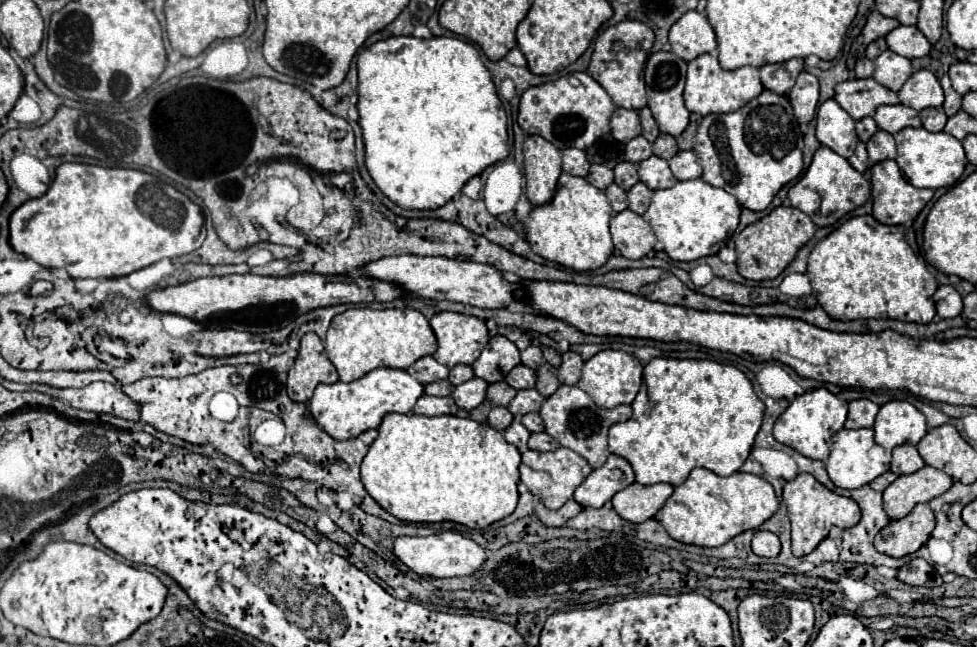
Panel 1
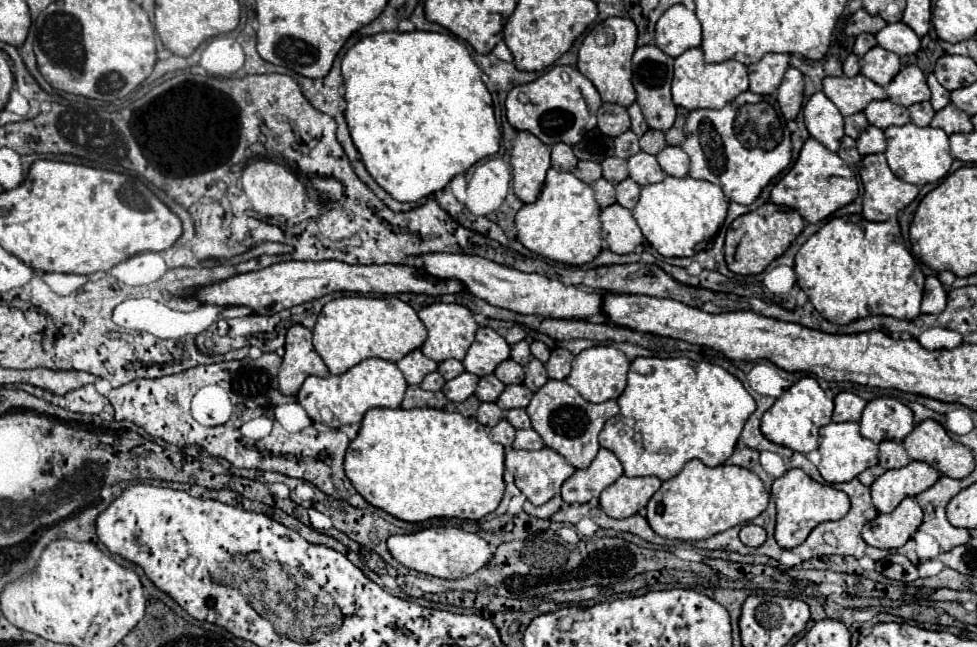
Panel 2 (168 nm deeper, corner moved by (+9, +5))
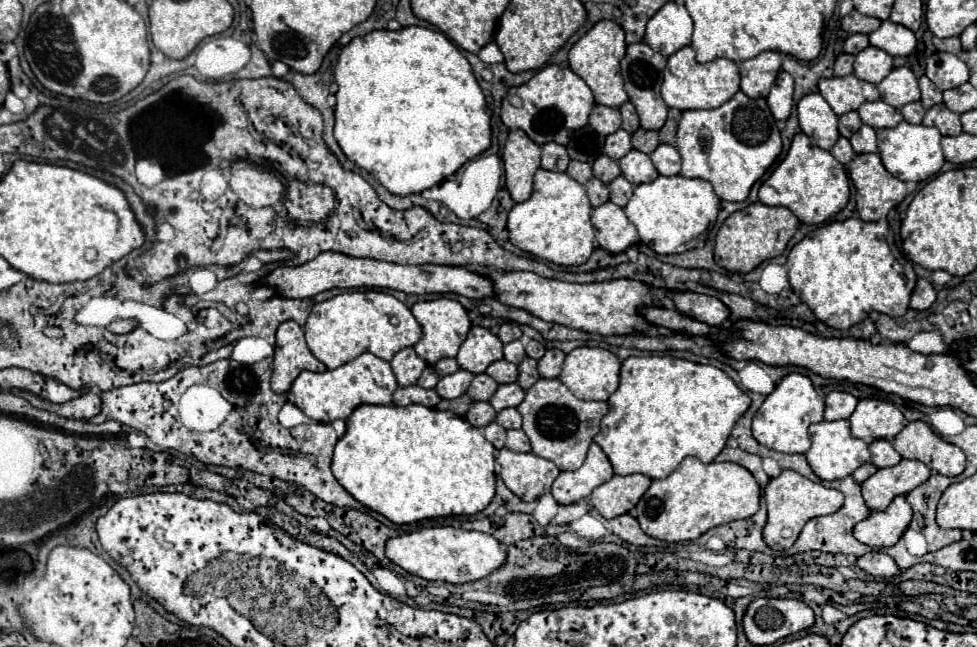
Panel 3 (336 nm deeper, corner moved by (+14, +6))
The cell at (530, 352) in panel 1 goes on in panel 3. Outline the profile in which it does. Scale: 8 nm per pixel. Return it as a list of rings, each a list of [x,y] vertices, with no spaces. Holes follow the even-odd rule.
[[[513,340],[505,346],[505,360],[513,362],[513,364],[519,364],[523,358],[525,358],[525,348],[519,340]]]

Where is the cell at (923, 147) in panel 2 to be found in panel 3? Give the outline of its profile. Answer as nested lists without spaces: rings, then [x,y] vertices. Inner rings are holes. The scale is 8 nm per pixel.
[[[901,122],[895,128],[883,128],[877,130],[877,140],[879,140],[879,156],[883,166],[887,168],[889,174],[893,174],[895,178],[903,180],[903,182],[923,182],[929,180],[931,176],[935,176],[943,162],[943,150],[941,150],[941,132],[937,132],[937,128],[933,126],[915,126],[909,122]]]

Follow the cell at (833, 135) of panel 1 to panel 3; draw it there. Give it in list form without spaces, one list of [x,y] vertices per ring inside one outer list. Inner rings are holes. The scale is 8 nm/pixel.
[[[815,92],[807,94],[797,104],[799,126],[819,148],[831,150],[839,138],[837,114],[827,100]]]

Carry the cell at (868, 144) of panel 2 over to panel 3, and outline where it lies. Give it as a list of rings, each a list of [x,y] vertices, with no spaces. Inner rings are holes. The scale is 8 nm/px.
[[[861,126],[853,136],[851,136],[851,146],[857,154],[863,152],[877,152],[877,134],[871,126]]]

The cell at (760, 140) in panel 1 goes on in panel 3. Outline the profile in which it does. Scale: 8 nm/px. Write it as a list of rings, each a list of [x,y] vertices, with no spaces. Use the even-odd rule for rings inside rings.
[[[737,92],[715,110],[683,112],[675,146],[683,158],[681,176],[711,182],[715,194],[727,202],[743,202],[751,186],[773,166],[783,148],[779,128],[769,114],[765,98],[751,100],[743,92]]]

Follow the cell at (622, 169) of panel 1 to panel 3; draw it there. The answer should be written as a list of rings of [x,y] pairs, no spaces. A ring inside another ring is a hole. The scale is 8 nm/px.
[[[599,156],[595,162],[593,162],[593,176],[599,178],[601,182],[609,184],[613,182],[617,176],[621,176],[621,168],[617,164],[617,160],[609,158],[609,156]]]

